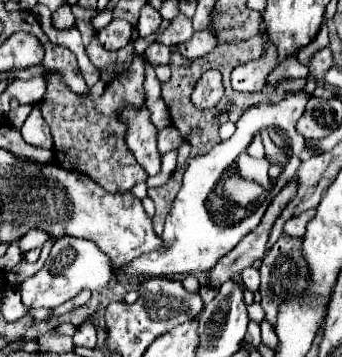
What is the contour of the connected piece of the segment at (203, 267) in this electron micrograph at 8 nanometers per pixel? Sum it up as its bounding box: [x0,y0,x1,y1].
[116,91,310,277]

